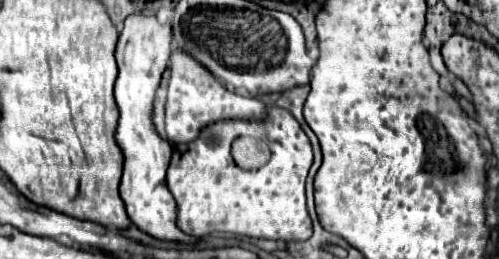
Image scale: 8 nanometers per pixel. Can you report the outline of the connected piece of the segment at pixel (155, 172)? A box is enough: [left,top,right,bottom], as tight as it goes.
[114,16,194,242]

